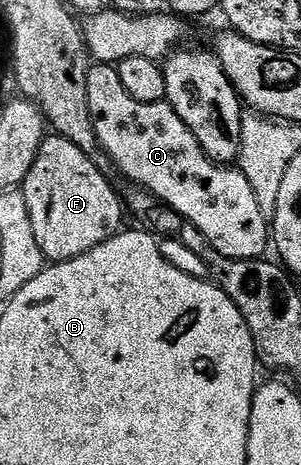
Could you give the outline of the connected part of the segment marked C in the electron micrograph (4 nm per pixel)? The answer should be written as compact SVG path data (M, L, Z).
M95 62L88 73L88 109L92 117L92 125L96 129L98 144L109 154L114 162L117 174L123 175L135 187L142 187L171 207L187 223L191 223L216 249L216 253L224 253L229 259L261 259L267 254L272 243L272 231L264 213L260 213L260 205L256 202L256 193L252 193L252 185L248 185L248 177L234 165L219 165L211 161L204 153L200 141L180 121L169 103L141 103L124 89L120 82L117 66L109 63Z

